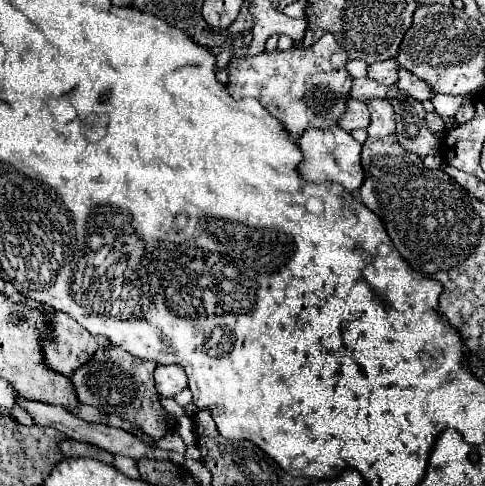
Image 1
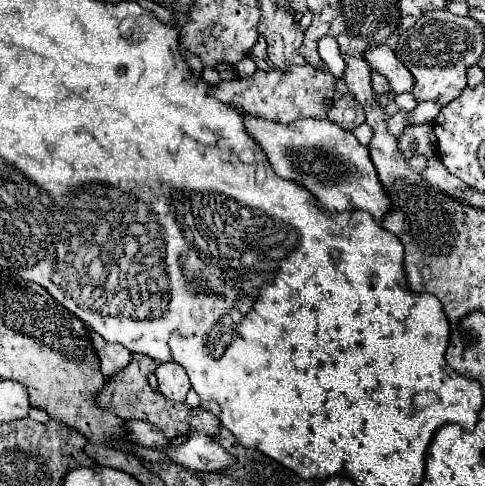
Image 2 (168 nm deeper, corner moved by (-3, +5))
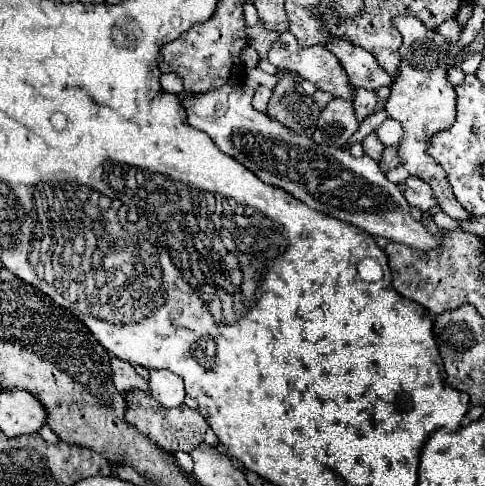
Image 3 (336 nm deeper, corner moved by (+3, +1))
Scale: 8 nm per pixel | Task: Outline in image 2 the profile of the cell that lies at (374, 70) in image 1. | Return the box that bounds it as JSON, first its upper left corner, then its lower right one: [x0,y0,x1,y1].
[372,73,390,97]

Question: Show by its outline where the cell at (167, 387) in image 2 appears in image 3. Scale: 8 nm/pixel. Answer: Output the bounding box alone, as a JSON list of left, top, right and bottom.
[150,371,184,407]

